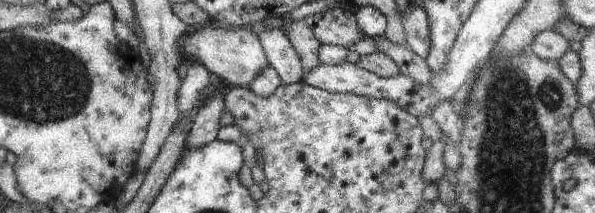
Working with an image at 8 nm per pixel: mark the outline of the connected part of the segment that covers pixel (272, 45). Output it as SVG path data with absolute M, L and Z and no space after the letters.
M266 29L259 35L259 42L268 65L273 67L283 85L303 81L301 59L285 34L285 29Z

